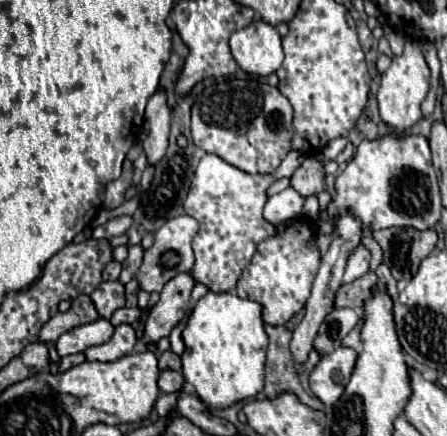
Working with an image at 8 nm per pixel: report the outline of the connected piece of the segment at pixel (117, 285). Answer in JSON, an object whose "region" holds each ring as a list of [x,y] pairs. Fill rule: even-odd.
{"region":[[[101,282],[99,288],[91,294],[91,300],[97,312],[109,320],[117,308],[125,306],[125,288],[121,282]]]}

